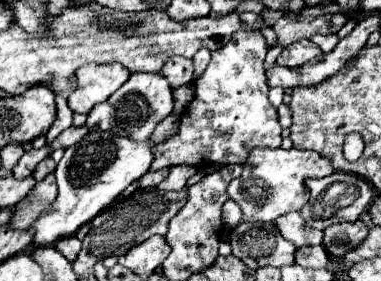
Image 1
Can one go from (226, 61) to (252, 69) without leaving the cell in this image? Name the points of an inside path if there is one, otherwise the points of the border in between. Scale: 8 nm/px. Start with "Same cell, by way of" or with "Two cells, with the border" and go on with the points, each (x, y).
Same cell, by way of (240, 61)

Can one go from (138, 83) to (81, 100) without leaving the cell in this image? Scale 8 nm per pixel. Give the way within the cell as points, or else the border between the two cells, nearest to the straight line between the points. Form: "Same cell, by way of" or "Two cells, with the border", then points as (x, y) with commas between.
Two cells, with the border (88, 115), (96, 105), (105, 103), (112, 93), (115, 93), (122, 85), (125, 85), (130, 75), (133, 75), (133, 72)

